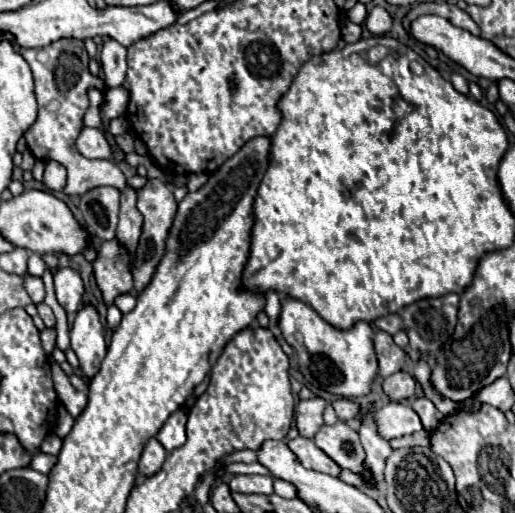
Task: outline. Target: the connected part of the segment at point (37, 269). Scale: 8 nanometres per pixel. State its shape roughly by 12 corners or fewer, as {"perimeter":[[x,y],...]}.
{"perimeter":[[30,254],[28,272],[42,276],[46,270],[40,254]]}

